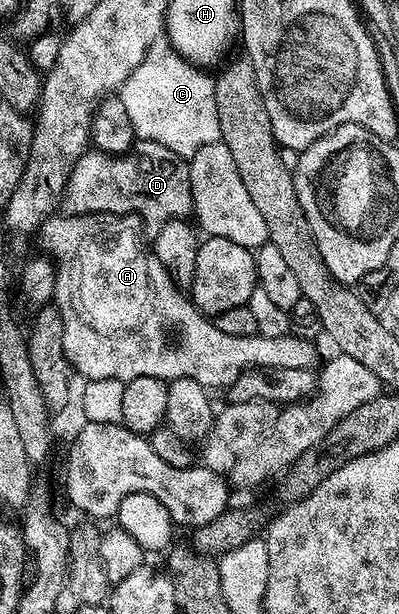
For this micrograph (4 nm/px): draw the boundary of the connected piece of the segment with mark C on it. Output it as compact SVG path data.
M166 37L148 47L141 63L123 83L121 98L136 136L148 143L165 145L182 159L190 161L205 145L220 142L214 78L180 55Z

